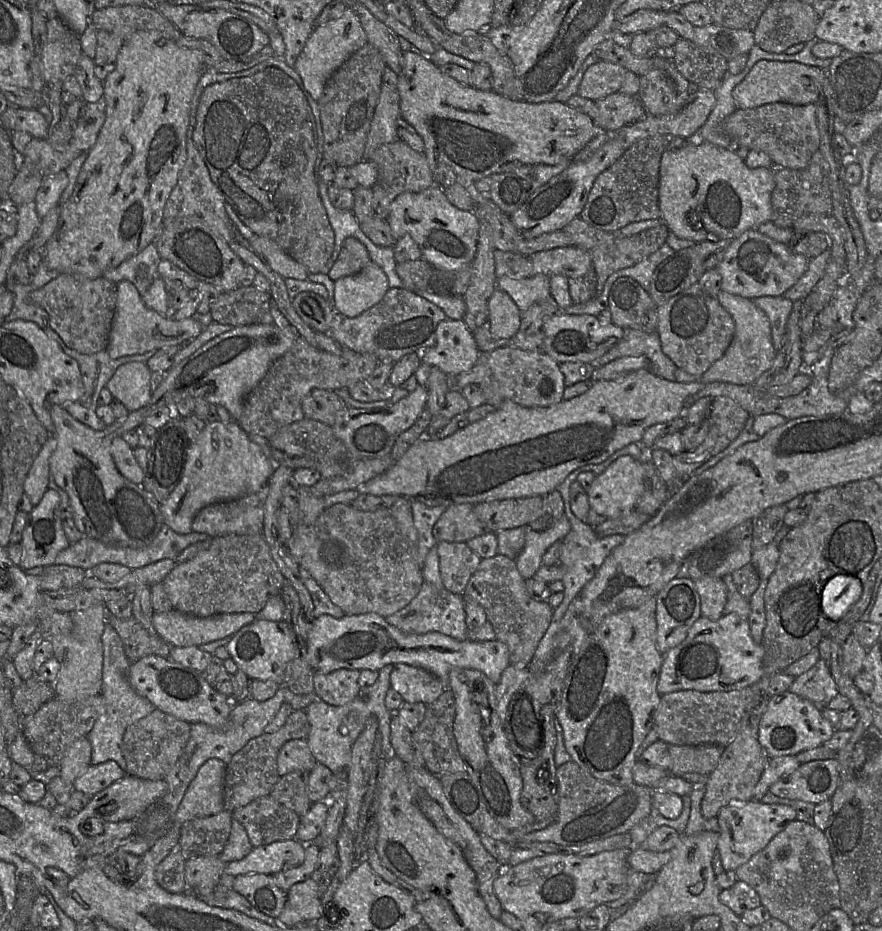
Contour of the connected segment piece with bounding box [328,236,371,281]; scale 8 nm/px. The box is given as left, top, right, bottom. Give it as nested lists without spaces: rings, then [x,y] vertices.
[[[347,237],[328,276],[336,281],[342,277],[355,275],[370,261],[371,258],[365,245],[355,237]]]

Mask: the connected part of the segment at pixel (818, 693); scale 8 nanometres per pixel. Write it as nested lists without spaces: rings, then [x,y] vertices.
[[[819,659],[806,672],[795,677],[789,691],[823,709],[839,692],[830,673],[828,662]]]

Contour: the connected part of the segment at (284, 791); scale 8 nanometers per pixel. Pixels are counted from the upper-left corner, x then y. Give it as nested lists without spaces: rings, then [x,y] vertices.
[[[302,770],[280,776],[270,796],[302,817],[312,805],[307,793],[308,780],[309,772]]]

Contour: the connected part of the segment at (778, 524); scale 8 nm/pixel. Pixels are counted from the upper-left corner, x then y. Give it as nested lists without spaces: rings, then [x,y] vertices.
[[[785,504],[775,505],[752,519],[752,552],[773,541],[776,533],[784,525],[787,511]]]

